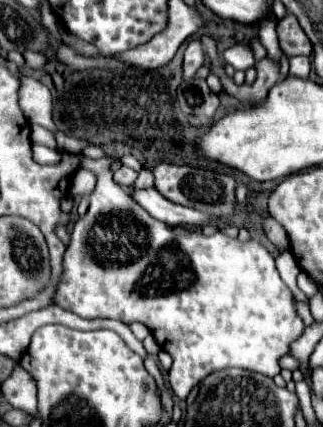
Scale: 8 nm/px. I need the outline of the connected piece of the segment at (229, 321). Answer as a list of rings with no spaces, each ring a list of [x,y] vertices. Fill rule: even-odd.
[[[111,156],[99,158],[99,160],[81,158],[81,168],[95,172],[97,184],[95,184],[95,190],[91,192],[91,206],[89,206],[87,214],[83,218],[79,218],[75,222],[73,230],[71,230],[71,244],[67,246],[67,252],[63,256],[63,276],[61,276],[59,288],[57,288],[55,304],[79,314],[81,318],[115,318],[115,320],[123,320],[125,324],[131,324],[131,322],[145,324],[153,332],[157,344],[165,352],[169,352],[173,356],[173,366],[169,370],[169,384],[171,384],[171,388],[173,388],[173,392],[175,392],[175,396],[179,400],[185,400],[189,396],[191,388],[197,382],[201,382],[205,376],[209,376],[209,372],[217,372],[221,368],[245,368],[245,370],[251,370],[251,372],[261,372],[261,374],[265,374],[269,378],[277,376],[281,372],[279,358],[289,352],[289,344],[295,338],[301,336],[305,324],[295,314],[293,294],[285,286],[285,282],[281,280],[281,276],[279,276],[279,272],[275,268],[273,256],[265,250],[265,246],[261,246],[255,240],[239,242],[239,240],[235,240],[235,238],[231,238],[231,236],[227,236],[223,232],[215,232],[213,236],[205,236],[205,234],[187,230],[183,226],[169,226],[165,222],[159,222],[159,220],[151,218],[137,202],[131,200],[129,190],[125,190],[125,188],[121,188],[119,184],[113,182],[113,170],[111,170],[113,164],[115,164],[115,158],[111,158]]]

